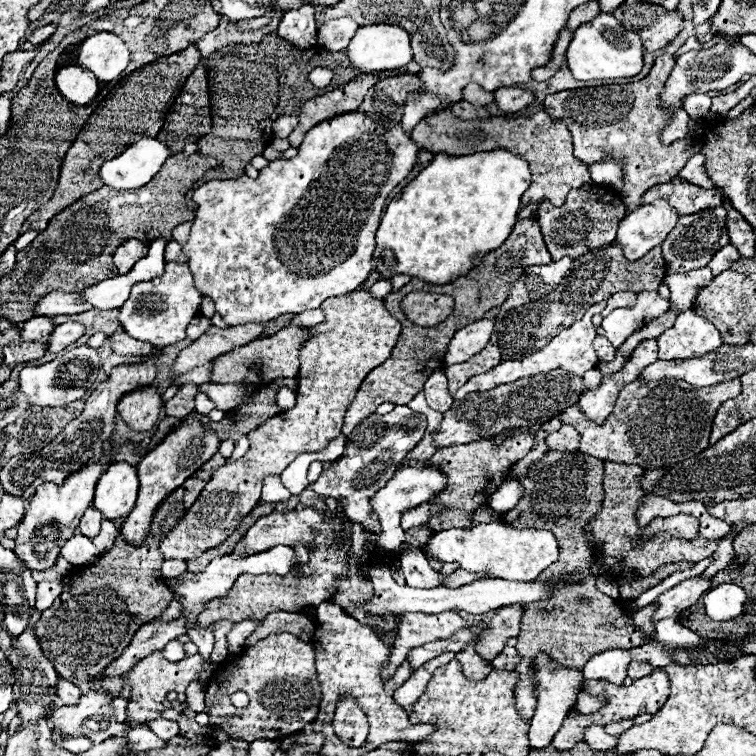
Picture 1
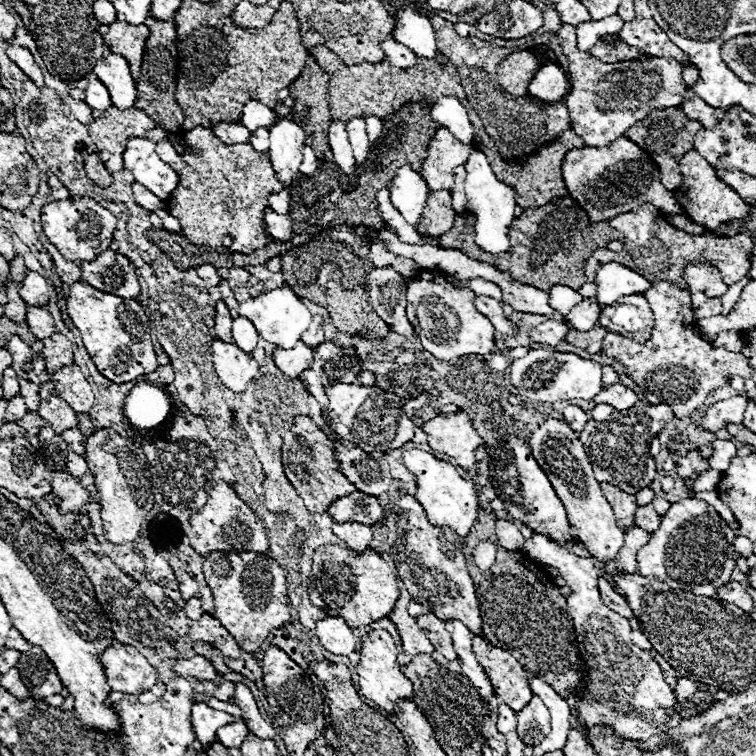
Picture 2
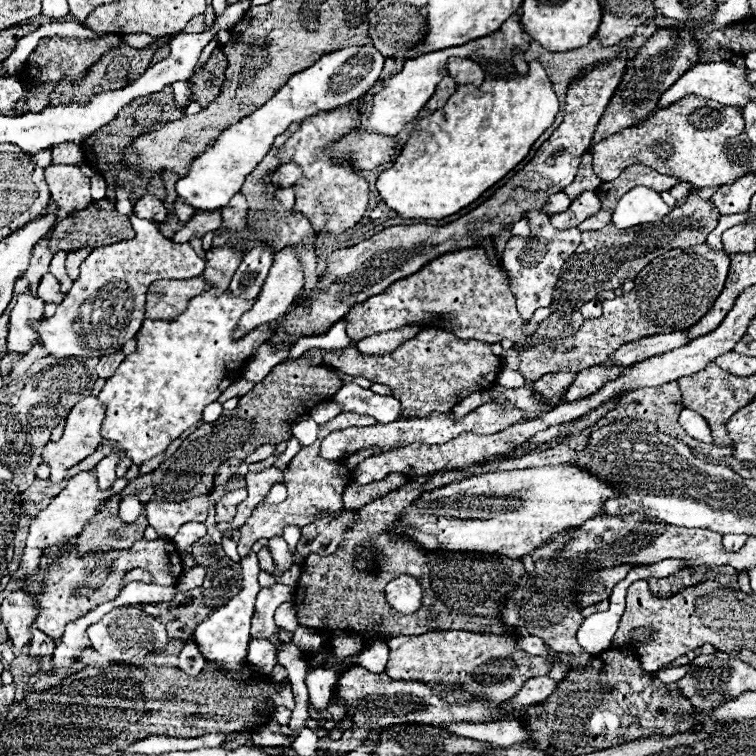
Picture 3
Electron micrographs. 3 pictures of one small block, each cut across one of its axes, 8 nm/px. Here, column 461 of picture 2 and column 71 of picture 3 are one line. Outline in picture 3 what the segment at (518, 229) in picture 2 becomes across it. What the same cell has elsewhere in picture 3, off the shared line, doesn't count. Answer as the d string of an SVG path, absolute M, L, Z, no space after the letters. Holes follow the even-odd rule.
M96 200L88 208L72 212L68 218L60 220L54 226L54 234L50 236L50 250L54 254L58 250L72 252L72 250L80 250L84 246L96 248L96 246L106 246L106 244L131 240L135 234L129 217L119 214L110 200Z

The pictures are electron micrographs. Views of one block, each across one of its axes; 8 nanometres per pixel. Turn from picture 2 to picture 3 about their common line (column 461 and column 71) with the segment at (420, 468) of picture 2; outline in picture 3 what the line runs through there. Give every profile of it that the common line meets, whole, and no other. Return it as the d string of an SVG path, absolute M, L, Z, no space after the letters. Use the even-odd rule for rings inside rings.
M84 470L84 472L78 472L74 474L66 488L32 520L30 524L30 532L28 532L28 540L26 540L26 548L24 548L24 556L22 556L22 562L20 562L20 568L18 572L14 574L14 578L20 578L20 580L26 580L30 574L34 574L38 570L38 560L44 552L44 548L52 546L52 544L58 544L58 542L64 542L68 540L70 536L76 536L78 532L82 532L84 524L88 524L98 508L102 504L106 504L106 500L112 496L112 488L106 488L106 490L100 490L98 484L96 484L96 476L94 472L90 470Z

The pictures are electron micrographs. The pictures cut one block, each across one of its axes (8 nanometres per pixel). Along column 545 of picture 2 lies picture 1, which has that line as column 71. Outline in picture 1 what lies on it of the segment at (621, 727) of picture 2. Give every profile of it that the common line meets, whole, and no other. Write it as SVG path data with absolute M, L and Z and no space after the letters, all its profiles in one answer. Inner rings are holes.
M74 532L74 536L70 536L66 540L60 554L70 564L94 564L94 560L98 560L98 556L100 556L100 552L92 544L92 540L88 536L82 536L80 532Z

